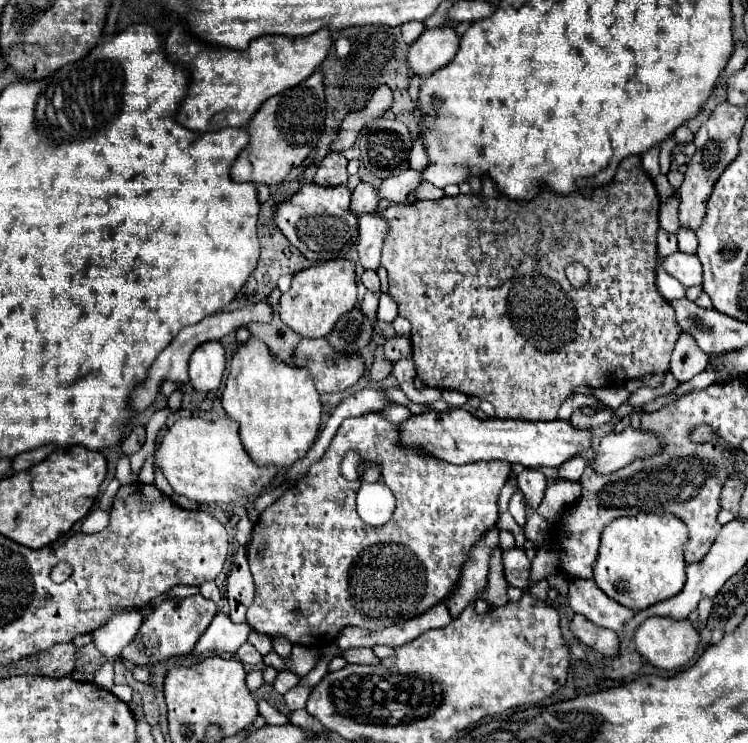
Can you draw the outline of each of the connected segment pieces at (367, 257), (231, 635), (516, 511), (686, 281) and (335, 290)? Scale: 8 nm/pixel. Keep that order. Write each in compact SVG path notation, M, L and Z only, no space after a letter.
M378 213L359 215L359 235L356 243L360 265L364 269L380 267L380 253L384 237L388 235L388 223Z
M218 613L214 617L214 621L210 623L210 627L206 629L206 633L198 639L194 651L200 653L200 655L210 653L210 651L232 655L232 653L238 651L238 647L242 643L246 643L250 631L252 631L252 627L248 623L234 625L228 615Z
M518 491L518 493L514 493L512 497L510 497L510 503L508 503L510 507L508 507L508 511L510 511L510 515L522 525L524 521L526 521L526 515L524 515L524 497L522 497L522 493Z
M678 251L678 253L666 257L664 267L684 287L702 285L702 265L700 265L700 259L696 255L686 255L686 253Z
M346 259L326 261L292 277L292 287L282 293L278 309L280 319L302 337L326 337L334 323L356 305L356 265Z

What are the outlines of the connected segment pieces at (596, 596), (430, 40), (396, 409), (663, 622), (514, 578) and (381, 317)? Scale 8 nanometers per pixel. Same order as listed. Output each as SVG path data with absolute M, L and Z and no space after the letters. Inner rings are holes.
M570 579L568 605L574 609L574 613L580 613L592 623L616 633L620 633L624 623L634 615L632 609L602 593L592 579Z
M444 25L444 27L434 27L426 29L412 45L408 51L408 69L414 75L428 77L434 71L442 69L452 61L460 45L460 39L454 31L454 27Z
M394 403L394 405L388 405L388 407L382 411L382 415L384 415L388 421L392 421L394 425L400 425L400 423L408 421L408 417L410 417L412 413L410 413L408 407Z
M652 617L646 619L636 631L634 631L634 645L636 651L654 667L664 669L664 671L672 671L672 669L680 669L684 667L696 653L700 635L698 631L690 625L688 619L684 621L674 621L674 619L664 619L664 617Z
M506 549L502 551L504 575L512 587L528 589L528 575L530 575L530 561L522 549Z
M382 295L380 297L380 307L378 307L378 313L376 313L376 317L378 317L378 321L384 321L384 323L392 323L394 319L396 319L396 303L392 301L392 297L390 295Z

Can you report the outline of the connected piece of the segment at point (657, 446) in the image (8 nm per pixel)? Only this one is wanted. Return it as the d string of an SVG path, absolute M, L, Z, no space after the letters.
M626 427L620 433L610 431L602 437L592 463L598 473L612 473L636 459L660 455L662 449L664 445L656 433L644 431L640 427Z

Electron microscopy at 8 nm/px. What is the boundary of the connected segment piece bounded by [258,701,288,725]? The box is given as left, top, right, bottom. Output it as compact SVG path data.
M258 701L258 709L260 709L260 715L266 719L268 725L284 725L288 719L278 711L274 709L270 703L266 701Z

